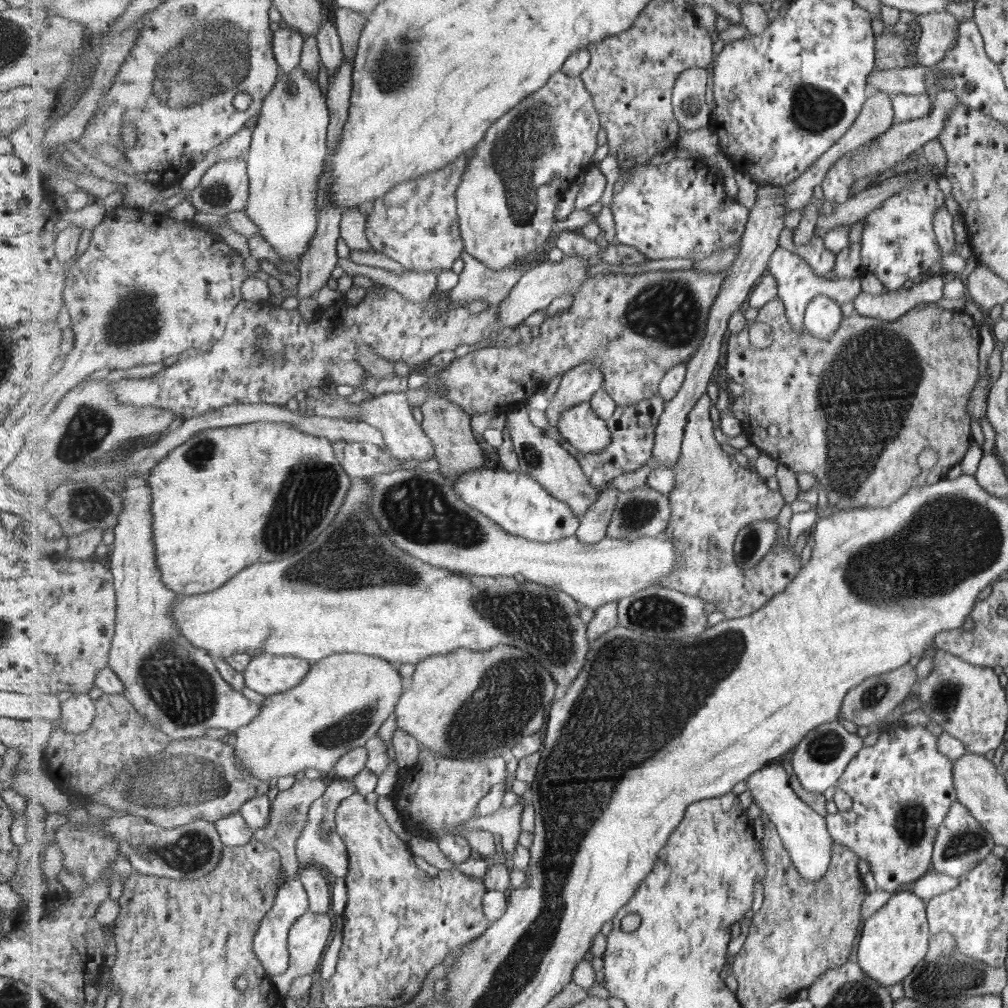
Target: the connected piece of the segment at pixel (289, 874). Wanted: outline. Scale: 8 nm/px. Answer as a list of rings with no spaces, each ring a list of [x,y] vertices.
[[[304,778],[295,782],[295,784],[283,792],[278,792],[275,800],[272,802],[271,820],[265,828],[259,828],[254,831],[254,838],[260,842],[267,844],[269,847],[275,848],[281,856],[281,867],[283,869],[284,878],[282,878],[282,884],[287,881],[297,880],[299,877],[299,863],[297,857],[297,843],[299,837],[303,835],[303,829],[307,827],[307,821],[309,821],[309,811],[311,811],[311,805],[315,800],[318,800],[327,791],[328,782],[323,780],[309,780]]]

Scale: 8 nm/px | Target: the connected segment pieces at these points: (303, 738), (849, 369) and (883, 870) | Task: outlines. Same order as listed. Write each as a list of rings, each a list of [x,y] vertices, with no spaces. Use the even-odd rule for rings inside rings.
[[[347,652],[328,656],[312,663],[312,668],[300,685],[266,697],[260,715],[249,725],[234,732],[232,741],[236,751],[236,762],[243,767],[245,776],[269,782],[285,776],[294,777],[295,774],[305,772],[309,768],[314,768],[320,773],[334,772],[336,764],[345,754],[366,747],[370,738],[377,736],[383,722],[395,713],[405,689],[399,666],[387,662],[384,658]]]
[[[780,297],[771,300],[766,306],[759,309],[755,320],[771,327],[773,340],[769,346],[757,346],[757,342],[753,342],[753,338],[749,338],[748,328],[732,335],[729,341],[726,369],[729,378],[744,388],[742,395],[733,397],[734,415],[743,422],[744,434],[751,444],[761,452],[771,455],[771,458],[779,463],[787,465],[796,473],[812,473],[816,482],[827,491],[827,498],[835,504],[841,502],[840,510],[850,510],[854,506],[877,508],[892,504],[909,487],[934,485],[941,478],[945,478],[953,464],[959,463],[959,458],[963,458],[963,454],[969,446],[969,440],[971,440],[969,438],[969,414],[965,406],[968,404],[971,388],[976,385],[978,380],[977,344],[979,344],[977,326],[963,310],[943,310],[943,308],[937,308],[934,303],[921,303],[910,309],[904,316],[889,323],[853,313],[847,318],[843,318],[841,327],[829,339],[813,338],[807,329],[805,334],[799,333],[796,326],[789,321],[786,305]],[[925,448],[931,448],[937,455],[937,460],[935,460],[935,464],[931,464],[931,466],[927,464],[925,468],[921,468],[921,464],[917,463],[917,458],[919,458],[919,452]]]
[[[900,723],[897,725],[885,726],[880,732],[879,737],[877,737],[875,746],[865,747],[854,760],[851,760],[851,763],[846,771],[843,772],[840,782],[837,785],[837,788],[843,790],[843,792],[847,792],[847,794],[852,797],[853,807],[851,807],[849,811],[839,810],[835,814],[826,815],[828,819],[828,829],[834,838],[834,842],[847,846],[852,852],[855,852],[861,859],[866,861],[870,866],[870,871],[873,873],[873,880],[875,880],[876,888],[890,894],[899,891],[899,886],[901,886],[901,884],[907,884],[909,880],[915,880],[915,878],[919,878],[921,874],[927,872],[927,868],[929,868],[929,856],[932,856],[931,844],[935,844],[933,838],[936,838],[937,828],[940,828],[941,821],[947,816],[952,802],[956,801],[955,784],[952,780],[953,776],[951,776],[951,759],[947,760],[943,754],[937,751],[937,738],[932,736],[924,727],[925,726],[911,726],[907,728]]]

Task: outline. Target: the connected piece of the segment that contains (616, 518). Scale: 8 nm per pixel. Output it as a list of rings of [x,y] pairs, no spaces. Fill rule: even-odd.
[[[647,484],[631,491],[621,491],[617,496],[617,503],[615,503],[608,537],[617,538],[617,540],[639,540],[645,536],[655,538],[665,532],[672,513],[671,498],[661,494],[659,490],[650,488]]]

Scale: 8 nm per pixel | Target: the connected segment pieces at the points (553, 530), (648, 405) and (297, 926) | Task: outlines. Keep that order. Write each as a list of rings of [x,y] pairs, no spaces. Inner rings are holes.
[[[483,467],[461,474],[453,484],[467,505],[477,508],[506,531],[524,539],[555,542],[575,535],[581,526],[581,518],[574,514],[567,502],[555,498],[541,482],[520,470],[508,472]]]
[[[659,394],[631,406],[617,406],[615,414],[608,420],[608,427],[613,433],[611,444],[599,454],[585,454],[577,451],[576,457],[593,485],[605,486],[615,476],[621,476],[625,472],[635,472],[643,468],[645,464],[650,464],[653,447],[657,442],[655,431],[659,427],[661,416],[664,416],[665,407],[666,400]]]
[[[307,911],[291,926],[291,930],[289,930],[289,940],[287,940],[287,944],[289,944],[289,969],[283,974],[270,976],[271,982],[274,984],[281,998],[286,997],[290,990],[291,983],[296,978],[311,975],[317,970],[317,966],[319,966],[319,962],[321,962],[323,958],[325,946],[327,946],[327,942],[329,942],[329,938],[331,938],[331,932],[333,932],[333,922],[331,922],[331,918],[326,912],[317,913]]]

